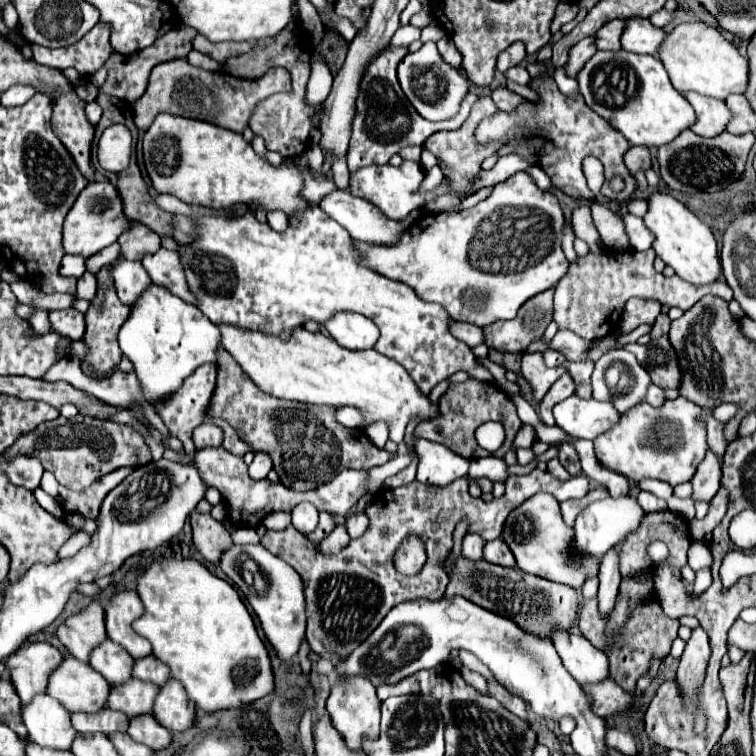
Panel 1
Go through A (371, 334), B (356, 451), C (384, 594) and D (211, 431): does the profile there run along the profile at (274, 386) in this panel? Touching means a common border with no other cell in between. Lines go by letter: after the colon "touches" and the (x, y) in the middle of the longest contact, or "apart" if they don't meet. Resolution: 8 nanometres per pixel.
A: touches (343, 346)
B: touches (267, 392)
C: apart
D: apart

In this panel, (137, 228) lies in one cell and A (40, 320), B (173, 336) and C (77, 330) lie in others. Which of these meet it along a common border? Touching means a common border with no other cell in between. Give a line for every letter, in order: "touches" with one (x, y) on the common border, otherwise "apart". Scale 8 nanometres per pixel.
A: apart
B: apart
C: apart

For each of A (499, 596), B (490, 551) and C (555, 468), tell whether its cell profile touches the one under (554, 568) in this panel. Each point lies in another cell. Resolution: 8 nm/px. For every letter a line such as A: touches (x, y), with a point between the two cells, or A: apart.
A: touches (547, 578)
B: touches (510, 549)
C: apart

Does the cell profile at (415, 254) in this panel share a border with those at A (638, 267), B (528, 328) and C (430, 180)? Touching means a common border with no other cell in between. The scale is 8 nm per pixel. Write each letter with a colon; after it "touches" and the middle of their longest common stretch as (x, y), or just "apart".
A: touches (563, 274)
B: touches (519, 308)
C: apart

